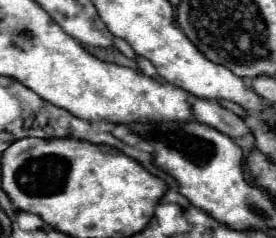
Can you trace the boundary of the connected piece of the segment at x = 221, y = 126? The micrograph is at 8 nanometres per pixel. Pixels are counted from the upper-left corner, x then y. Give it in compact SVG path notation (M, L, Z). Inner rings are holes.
M194 100L192 106L194 106L194 116L196 116L198 122L216 128L222 134L228 134L232 140L250 134L250 128L246 126L246 122L240 116L236 116L234 112L218 106L216 102Z

